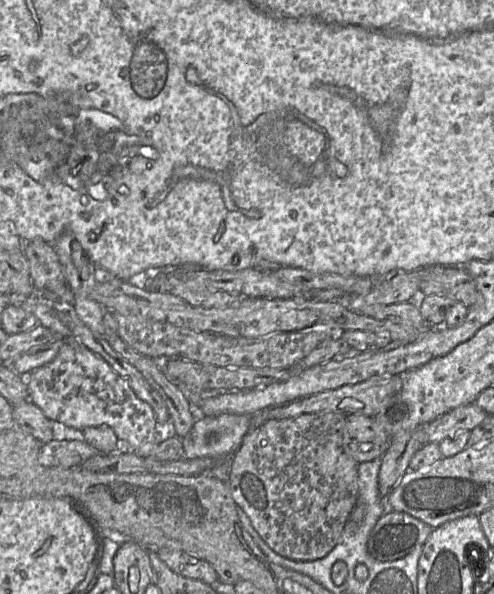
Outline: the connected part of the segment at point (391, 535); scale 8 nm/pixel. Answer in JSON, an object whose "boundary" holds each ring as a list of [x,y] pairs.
{"boundary":[[[391,511],[382,515],[376,522],[368,537],[367,549],[377,560],[394,561],[406,556],[417,547],[423,547],[433,529],[408,513]]]}

